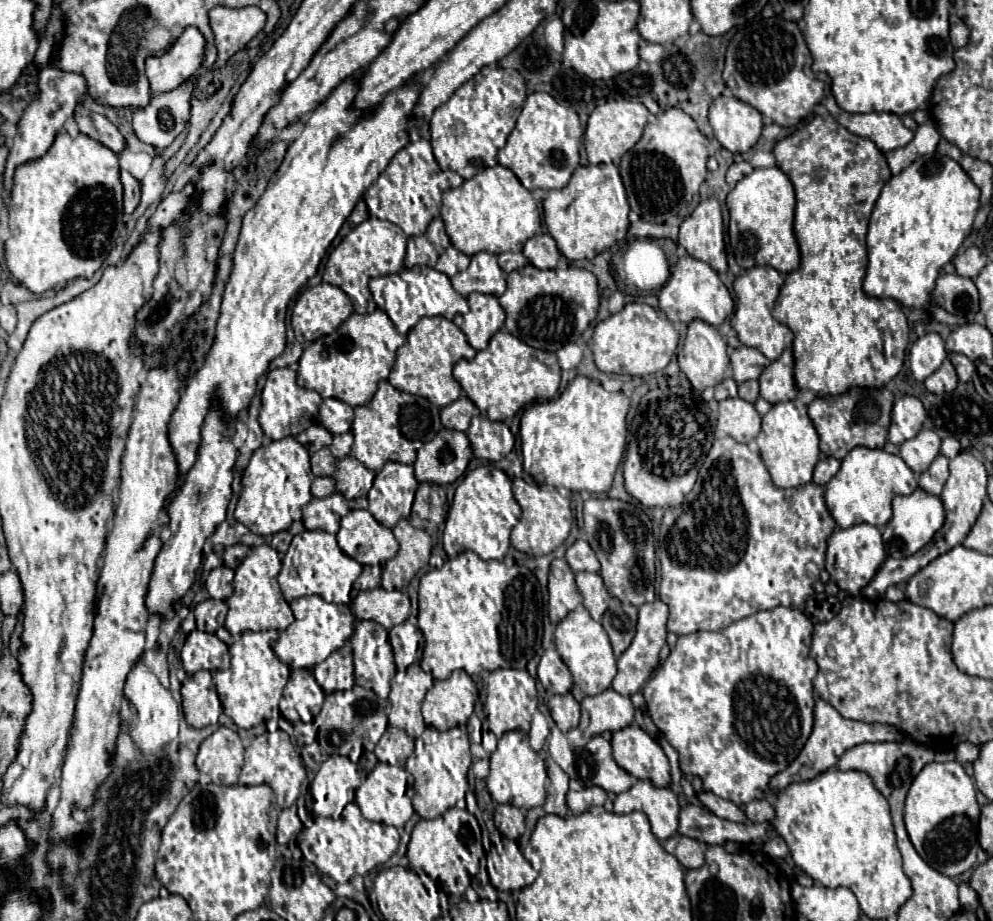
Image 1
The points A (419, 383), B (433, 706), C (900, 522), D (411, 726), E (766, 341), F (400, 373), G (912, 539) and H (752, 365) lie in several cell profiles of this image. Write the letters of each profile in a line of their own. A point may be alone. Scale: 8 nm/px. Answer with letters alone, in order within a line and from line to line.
A F
B
C G
D
E
H

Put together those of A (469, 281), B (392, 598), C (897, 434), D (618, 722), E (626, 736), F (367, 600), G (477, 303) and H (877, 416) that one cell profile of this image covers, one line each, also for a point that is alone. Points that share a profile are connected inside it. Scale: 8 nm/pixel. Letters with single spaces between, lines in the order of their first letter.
A
B F
C
D
E
G
H

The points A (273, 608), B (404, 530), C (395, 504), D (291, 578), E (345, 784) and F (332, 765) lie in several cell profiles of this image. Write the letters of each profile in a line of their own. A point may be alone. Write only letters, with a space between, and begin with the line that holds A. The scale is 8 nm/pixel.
A
B
C
D
E F

